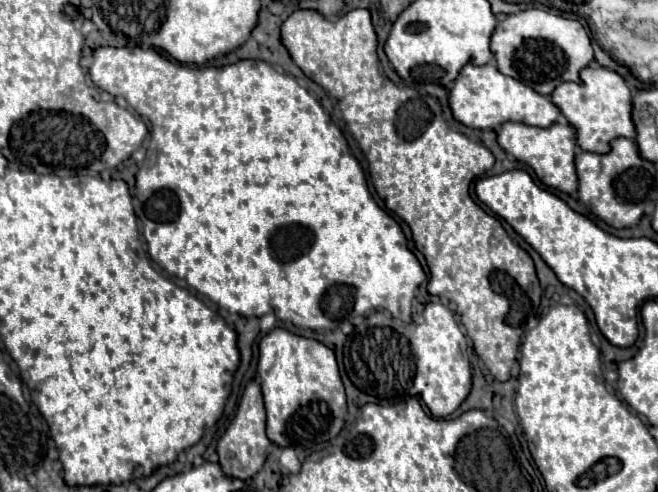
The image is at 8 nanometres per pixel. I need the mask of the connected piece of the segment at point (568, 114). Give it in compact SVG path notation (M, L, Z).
M583 68L581 84L561 82L553 92L551 100L561 110L565 120L577 132L577 146L587 152L607 154L609 142L613 138L635 138L635 128L631 122L631 94L627 82L613 70L607 68Z

